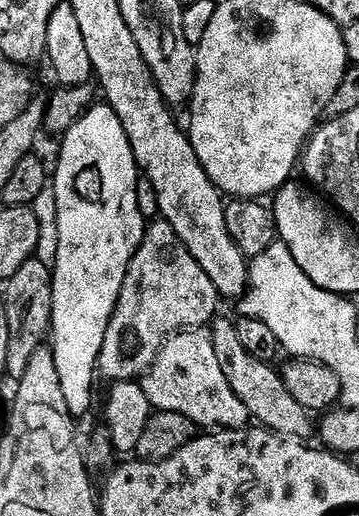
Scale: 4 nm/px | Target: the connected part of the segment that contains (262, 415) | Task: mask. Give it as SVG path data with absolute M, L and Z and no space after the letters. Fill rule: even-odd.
M216 318L210 324L209 330L220 350L219 360L225 373L225 381L237 393L237 397L245 405L248 416L258 426L265 427L269 431L284 437L290 437L295 441L310 440L313 435L313 423L311 427L312 416L297 401L293 401L293 393L285 389L285 381L282 374L274 366L266 363L256 363L254 361L244 361L245 356L238 348L236 320ZM232 347L232 351L227 351ZM239 362L243 363L239 363Z

